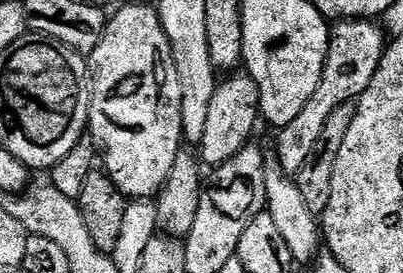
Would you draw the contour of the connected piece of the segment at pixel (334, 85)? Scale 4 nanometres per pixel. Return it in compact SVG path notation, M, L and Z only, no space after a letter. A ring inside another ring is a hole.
M347 19L338 22L332 28L327 49L327 61L323 65L323 77L319 81L319 89L315 89L315 97L303 105L303 113L291 121L291 125L280 128L277 139L277 159L282 171L295 177L303 165L307 165L307 157L315 149L315 141L323 134L323 125L327 125L327 117L339 109L339 105L347 105L361 98L361 94L371 85L371 77L379 69L379 61L383 61L387 46L387 35L376 22L367 19Z

